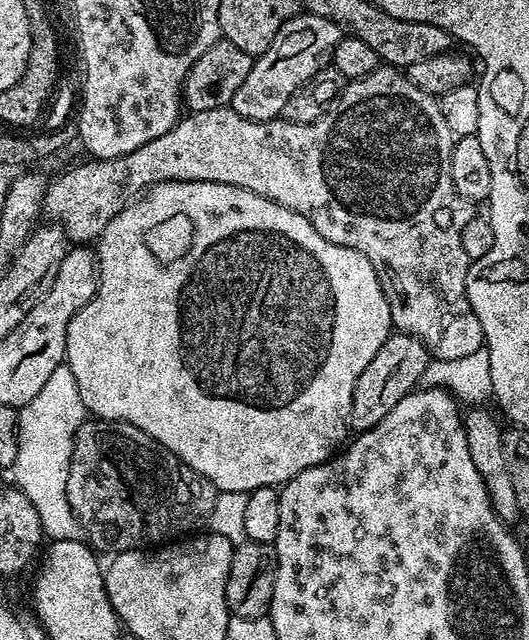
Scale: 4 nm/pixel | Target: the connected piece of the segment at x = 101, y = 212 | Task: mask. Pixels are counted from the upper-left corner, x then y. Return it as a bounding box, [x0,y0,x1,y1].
[42,65,484,359]

